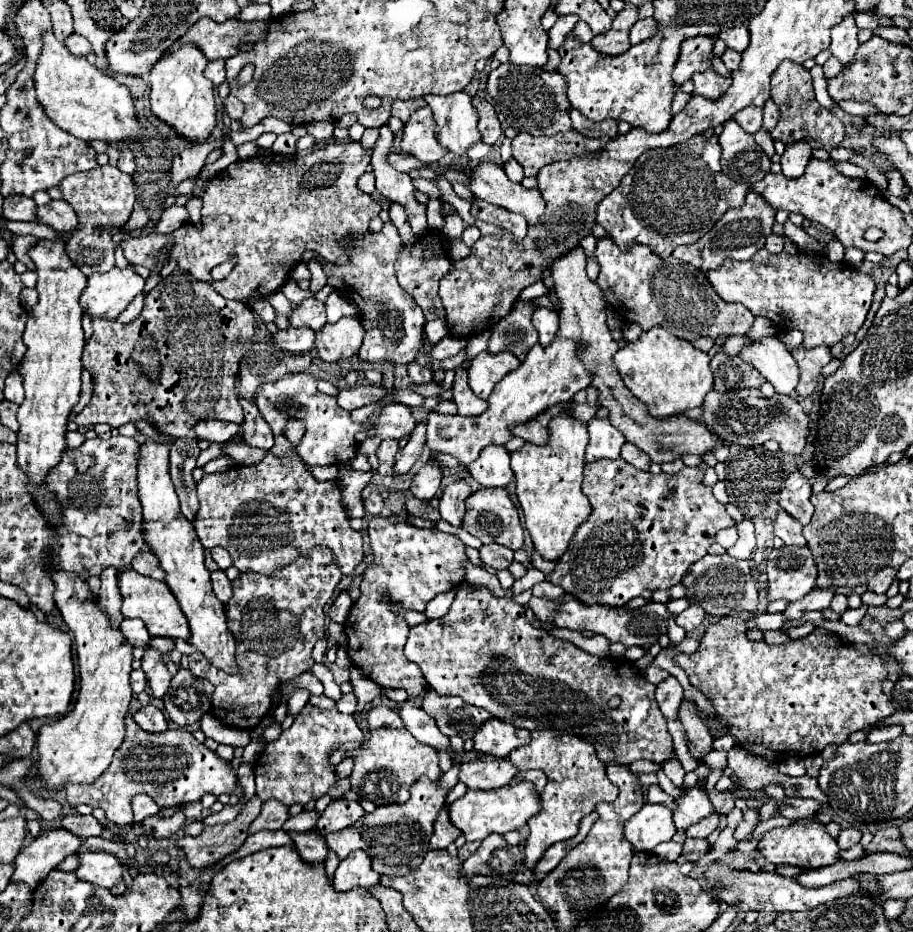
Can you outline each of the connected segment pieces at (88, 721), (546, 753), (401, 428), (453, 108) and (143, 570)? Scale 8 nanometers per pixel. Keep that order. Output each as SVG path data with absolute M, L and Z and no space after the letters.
M56 571L52 579L56 583L54 601L76 641L80 689L72 711L58 719L50 719L38 731L34 779L48 793L60 791L66 783L92 783L102 775L112 761L116 745L124 739L124 715L132 699L132 647L124 641L118 629L112 629L86 581L76 577L76 573L64 571Z
M532 733L530 745L518 747L508 757L512 765L518 769L538 767L546 773L548 783L542 791L542 811L528 821L530 833L524 841L524 865L528 869L536 867L536 861L546 853L550 845L556 841L570 839L578 833L578 821L594 811L596 803L600 801L614 801L618 795L618 787L608 779L606 765L596 757L596 751L590 743L570 735L570 733Z
M386 405L380 415L374 419L374 429L372 429L372 437L366 439L364 443L359 444L358 452L362 455L374 455L380 445L380 441L384 439L402 439L406 435L412 433L412 429L416 427L416 419L410 411L410 407L406 405Z
M464 91L450 95L428 95L424 101L430 105L436 121L436 139L456 159L464 157L468 149L482 141L478 131L478 115Z
M138 553L132 559L132 569L138 571L140 575L146 575L146 577L152 577L152 579L158 579L158 581L164 581L164 571L160 569L154 553Z

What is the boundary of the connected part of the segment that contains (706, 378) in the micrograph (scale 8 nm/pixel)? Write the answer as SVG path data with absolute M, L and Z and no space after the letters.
M652 327L642 333L636 343L628 343L618 349L614 363L626 383L626 387L648 405L654 417L674 417L692 407L700 407L708 391L712 391L710 357L704 351L692 347L692 343L678 339L662 327Z

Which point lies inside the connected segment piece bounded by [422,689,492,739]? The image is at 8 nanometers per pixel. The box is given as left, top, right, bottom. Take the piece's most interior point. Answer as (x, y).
(454, 717)

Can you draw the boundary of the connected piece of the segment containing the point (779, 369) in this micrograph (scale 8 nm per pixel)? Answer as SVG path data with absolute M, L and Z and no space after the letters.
M776 337L752 339L740 351L744 361L752 363L780 395L790 395L798 385L798 365L786 345Z

